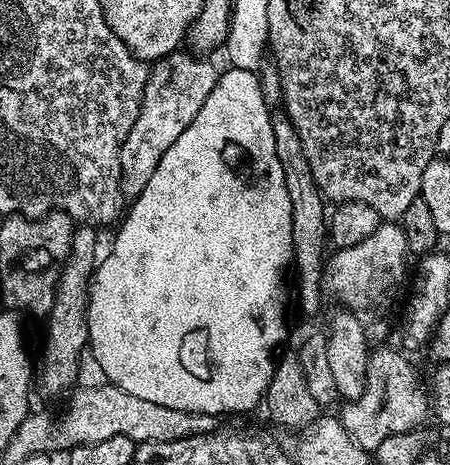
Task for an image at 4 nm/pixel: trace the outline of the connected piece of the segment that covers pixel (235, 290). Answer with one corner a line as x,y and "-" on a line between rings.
230,67
219,74
216,85
212,89
212,93
208,93
208,101
204,101
200,113
196,113
196,117
192,117
192,125
188,125
188,129
184,129
184,133
180,133
180,137
176,137
176,142
173,145
168,145
168,153
164,153
164,157
160,157
160,165
156,165
151,179
148,180
148,185
144,185
144,193
140,193
129,204
124,218
117,224
117,227
118,236
115,237
114,244
110,247
110,252
107,255
105,252
104,258
99,262
95,270
94,278
90,284
90,304
88,305
88,329
90,330
88,351
89,354
96,357
96,361
100,361
107,380
113,386
132,393
132,397
140,397
140,401
152,401
156,405
168,405
168,409
184,409
188,413
204,413
215,417
242,415
245,411
252,410
257,403
259,406
265,400
266,390
272,381
272,373
276,362
274,350
281,345
282,338
286,335
286,291
282,288
282,282
288,279
288,272
291,270
294,254
292,253
292,201
288,201
288,185
284,185
284,169
280,165
280,157
276,157
276,137
272,133
272,109
263,97
261,80
255,72

